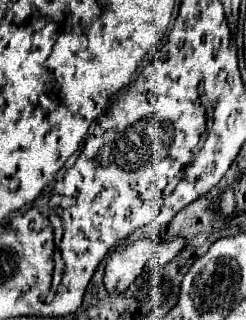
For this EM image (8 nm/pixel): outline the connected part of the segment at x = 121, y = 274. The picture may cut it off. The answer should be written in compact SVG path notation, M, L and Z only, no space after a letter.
M174 237L164 243L142 239L142 241L130 243L124 249L114 251L106 263L106 273L104 273L106 291L108 293L126 291L146 265L150 270L162 267L172 257L176 257L182 247L184 247L184 241L180 237Z

